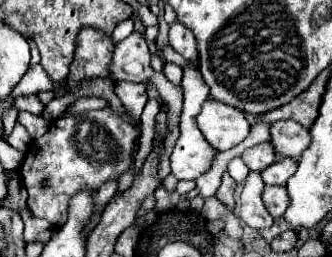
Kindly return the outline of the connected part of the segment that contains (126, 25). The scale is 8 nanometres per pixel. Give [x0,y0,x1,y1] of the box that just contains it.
[112,19,134,43]

